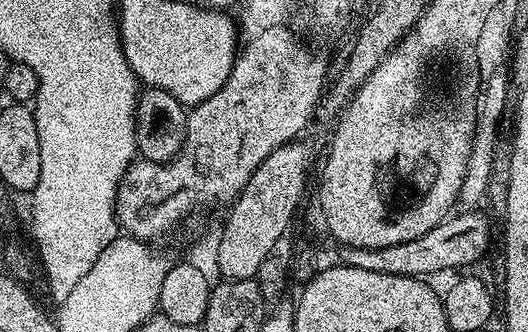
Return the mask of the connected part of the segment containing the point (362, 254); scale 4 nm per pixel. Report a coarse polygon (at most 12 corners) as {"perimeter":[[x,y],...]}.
{"perimeter":[[468,210],[400,246],[343,247],[341,263],[431,278],[476,261],[487,220]]}

